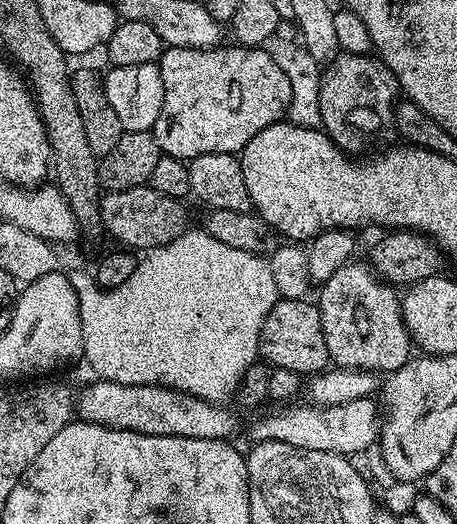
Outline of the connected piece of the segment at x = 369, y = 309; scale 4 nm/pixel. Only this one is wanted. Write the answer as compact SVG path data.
M352 260L337 268L318 287L317 305L330 361L344 370L392 374L413 357L413 343L403 323L403 304L396 287L380 280L370 265Z

